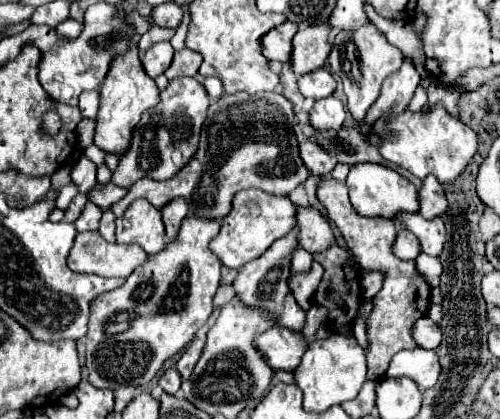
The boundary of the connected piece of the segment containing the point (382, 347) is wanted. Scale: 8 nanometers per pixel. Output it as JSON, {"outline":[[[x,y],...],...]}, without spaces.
{"outline":[[[324,177],[318,189],[320,203],[328,209],[330,221],[340,229],[342,237],[346,239],[348,251],[356,257],[356,261],[366,271],[378,271],[384,275],[382,289],[374,295],[372,303],[372,315],[368,319],[366,337],[366,359],[368,359],[368,379],[384,379],[390,359],[402,351],[402,349],[416,349],[418,343],[412,337],[414,323],[428,313],[430,307],[430,285],[426,279],[418,273],[416,261],[402,261],[394,255],[392,247],[396,241],[396,227],[392,221],[378,221],[368,219],[358,213],[354,213],[354,207],[350,205],[350,199],[346,197],[346,185],[338,183],[330,177]]]}

